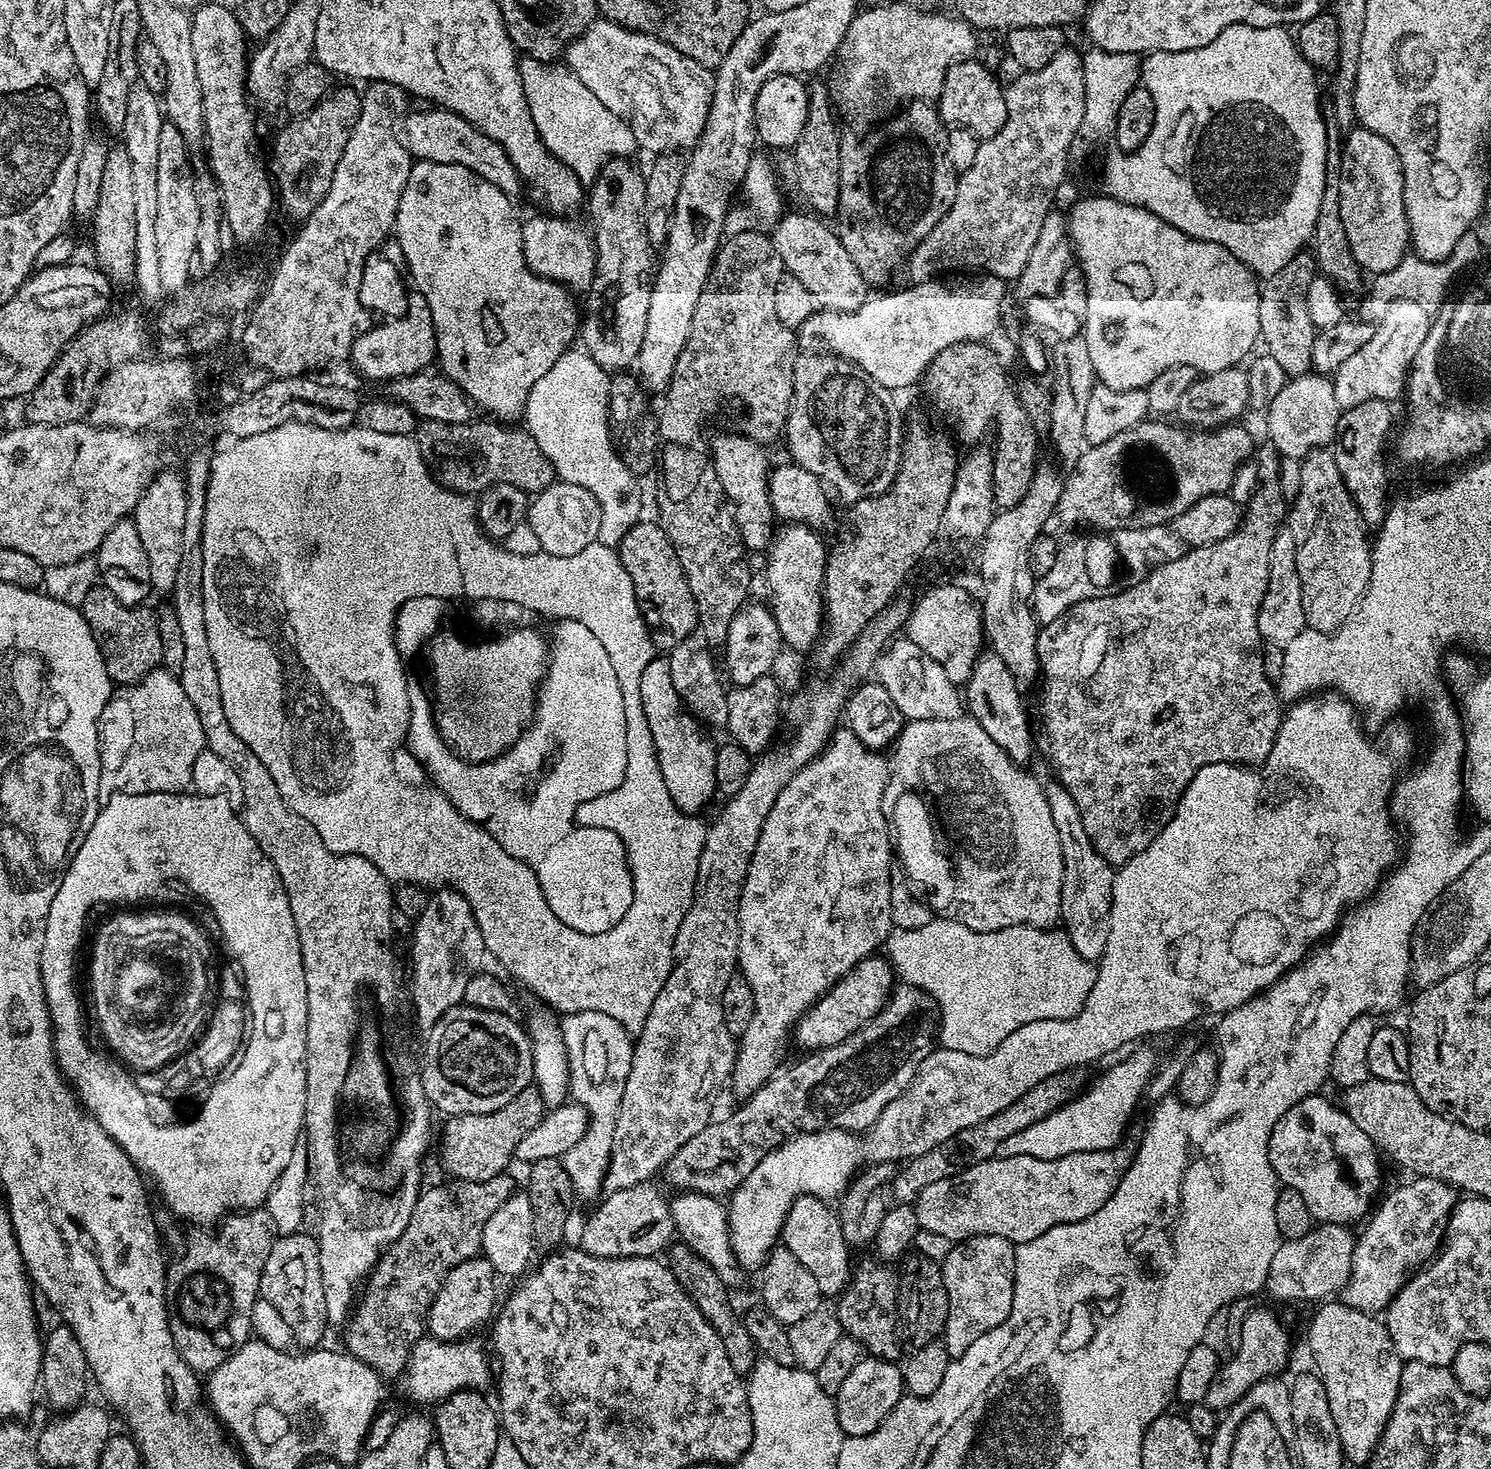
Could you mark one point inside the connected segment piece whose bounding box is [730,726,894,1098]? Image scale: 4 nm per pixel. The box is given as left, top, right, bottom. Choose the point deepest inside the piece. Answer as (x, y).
(816, 899)

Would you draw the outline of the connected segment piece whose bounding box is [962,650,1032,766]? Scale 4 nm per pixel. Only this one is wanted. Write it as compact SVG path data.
M984 650L974 662L973 672L963 689L962 696L966 701L967 715L976 720L978 726L982 726L982 730L986 730L986 734L990 734L990 738L994 738L994 742L998 742L998 746L1002 746L1002 750L1006 750L1006 754L1015 764L1024 766L1029 763L1027 760L1032 756L1032 724L1028 721L1028 712L1024 709L1020 688L1021 685L1014 678L1014 674L1010 674L1006 662L1002 662L1002 658L998 658L996 652Z

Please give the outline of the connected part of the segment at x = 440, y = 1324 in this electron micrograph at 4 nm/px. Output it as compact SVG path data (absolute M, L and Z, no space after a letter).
M478 1255L472 1260L454 1266L446 1274L438 1294L428 1311L427 1331L438 1340L463 1340L471 1337L475 1328L487 1325L493 1319L494 1309L497 1307L496 1283L498 1277L494 1266Z

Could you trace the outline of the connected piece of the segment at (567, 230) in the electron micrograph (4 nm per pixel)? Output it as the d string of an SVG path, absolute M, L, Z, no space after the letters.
M551 214L539 215L528 220L525 219L521 223L523 257L527 260L528 269L538 277L563 284L573 293L587 293L588 288L593 284L593 278L596 276L596 247L591 233L589 231L587 233L569 217L558 217Z

